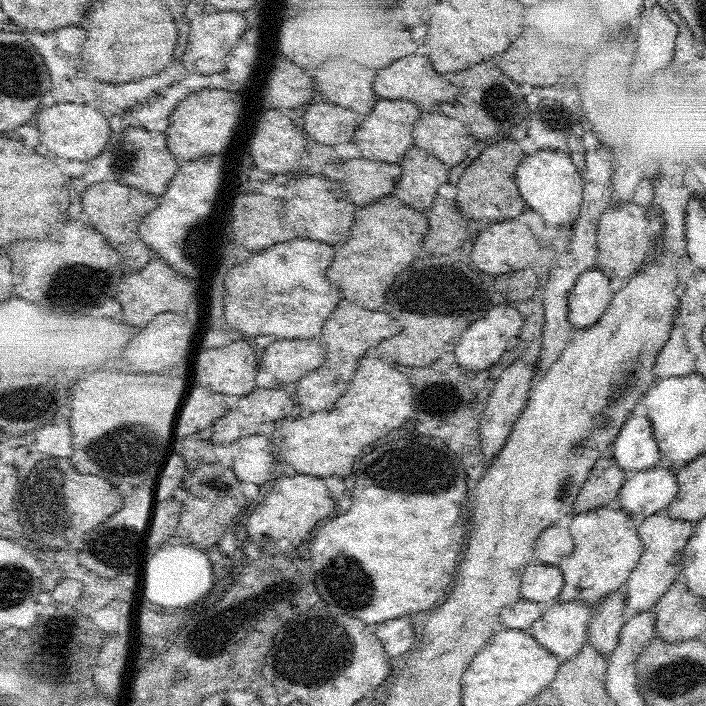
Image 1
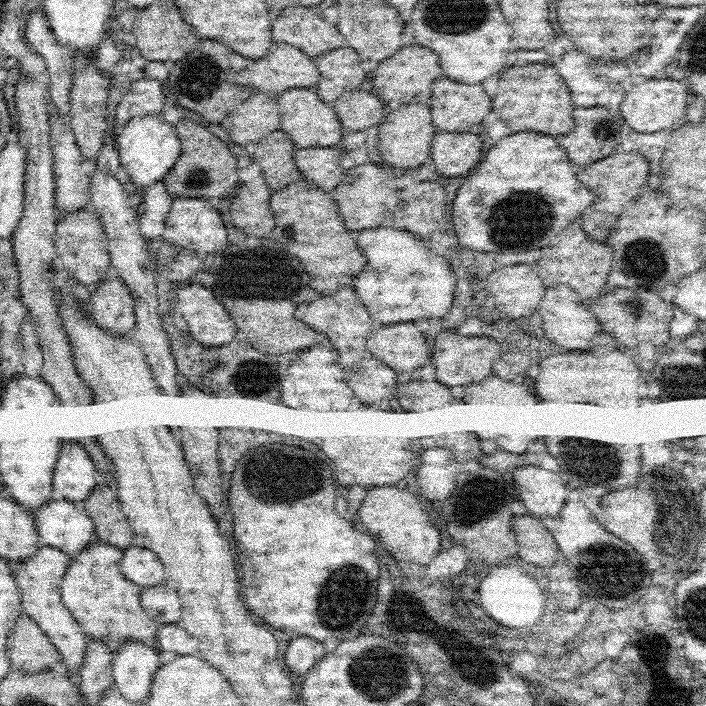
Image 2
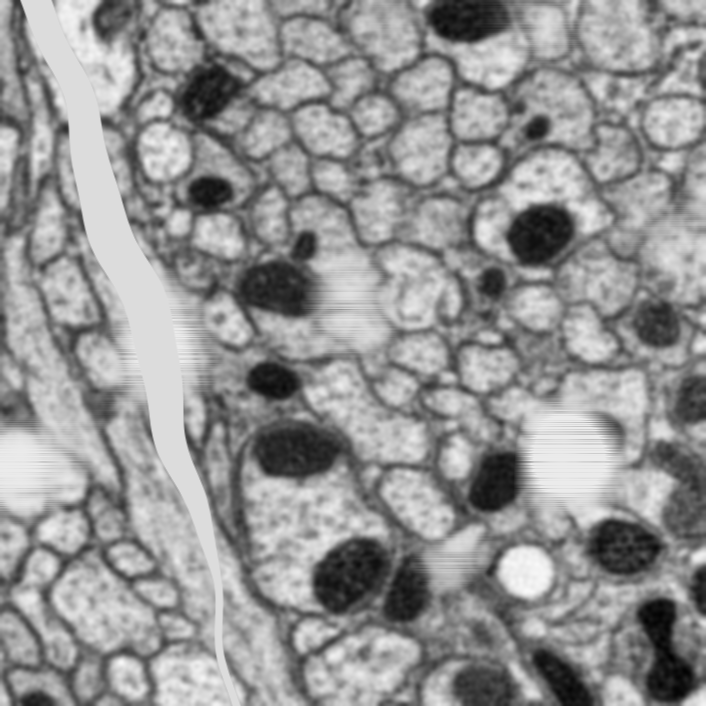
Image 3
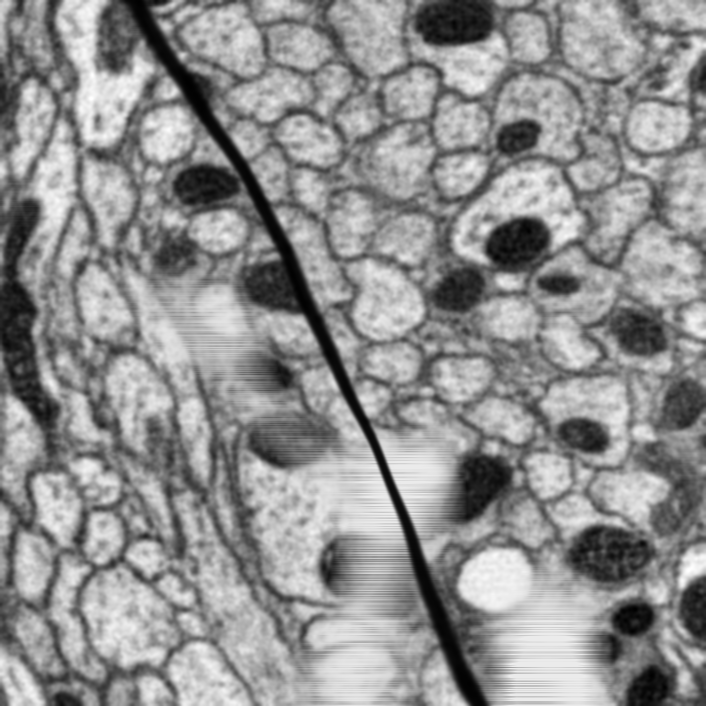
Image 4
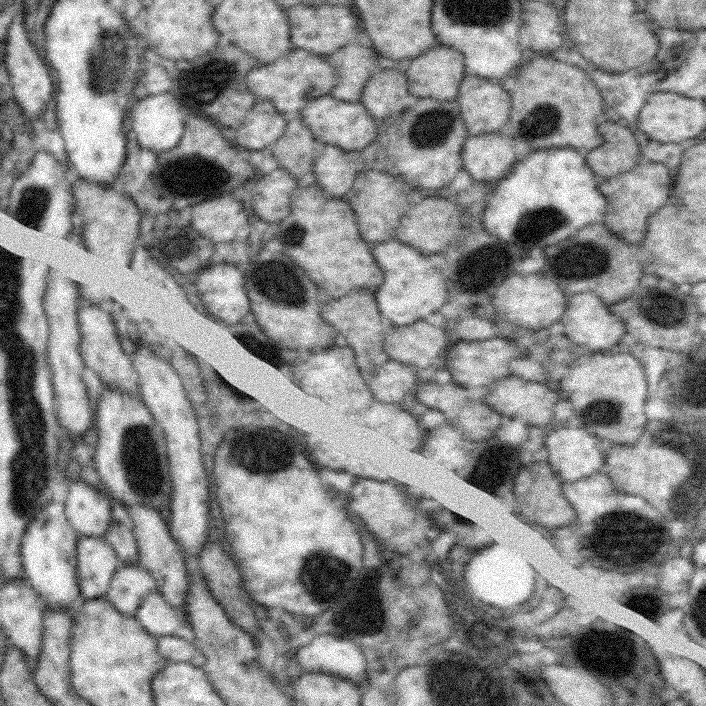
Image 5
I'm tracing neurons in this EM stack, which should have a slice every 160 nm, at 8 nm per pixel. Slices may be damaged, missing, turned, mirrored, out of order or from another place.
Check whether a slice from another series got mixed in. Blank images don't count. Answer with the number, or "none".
none

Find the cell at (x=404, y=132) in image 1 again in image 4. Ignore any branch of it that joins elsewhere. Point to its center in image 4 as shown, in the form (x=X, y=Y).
(x=317, y=143)

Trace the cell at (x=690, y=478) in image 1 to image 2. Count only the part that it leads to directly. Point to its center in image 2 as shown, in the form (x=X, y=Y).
(x=12, y=531)

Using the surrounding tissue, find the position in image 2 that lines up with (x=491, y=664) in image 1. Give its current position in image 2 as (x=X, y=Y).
(x=205, y=685)

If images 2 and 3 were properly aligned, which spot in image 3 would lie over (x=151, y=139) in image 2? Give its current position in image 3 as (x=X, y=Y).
(x=166, y=156)

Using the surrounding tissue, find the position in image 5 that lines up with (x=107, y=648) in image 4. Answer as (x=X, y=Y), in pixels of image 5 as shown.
(x=86, y=673)

